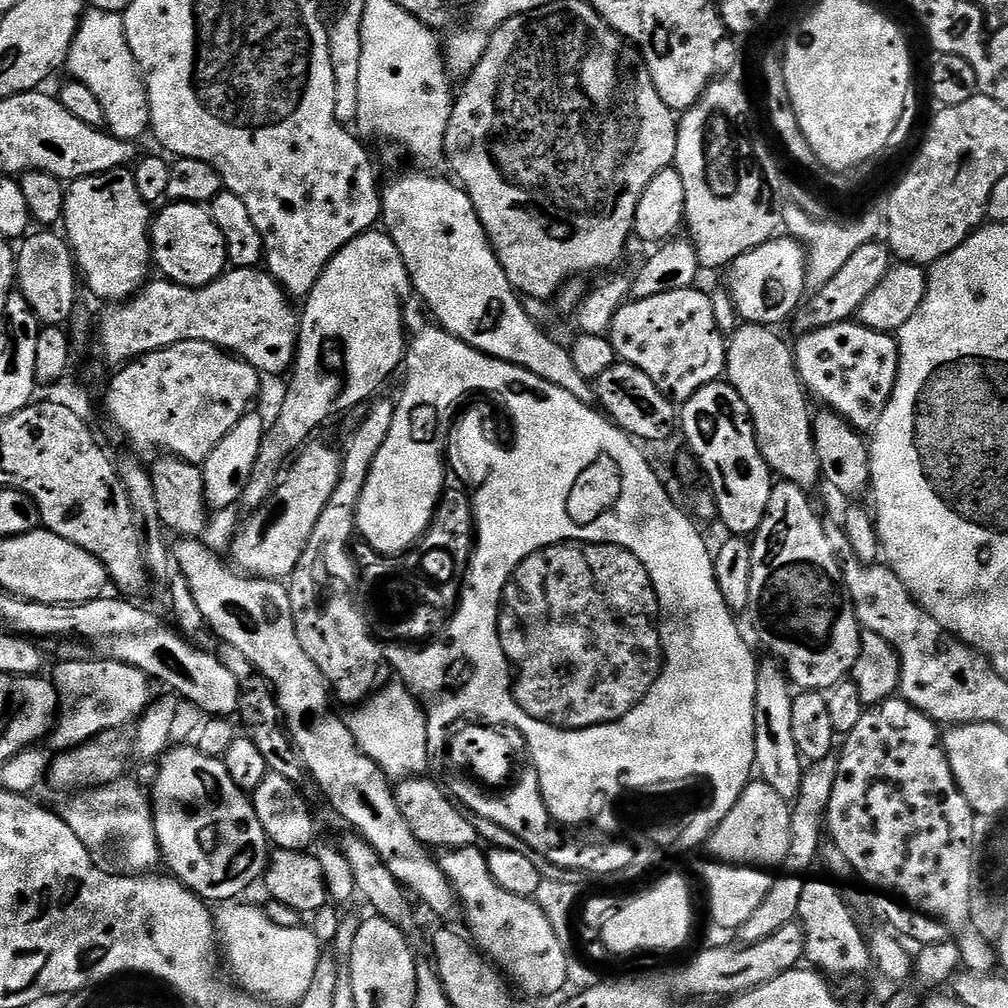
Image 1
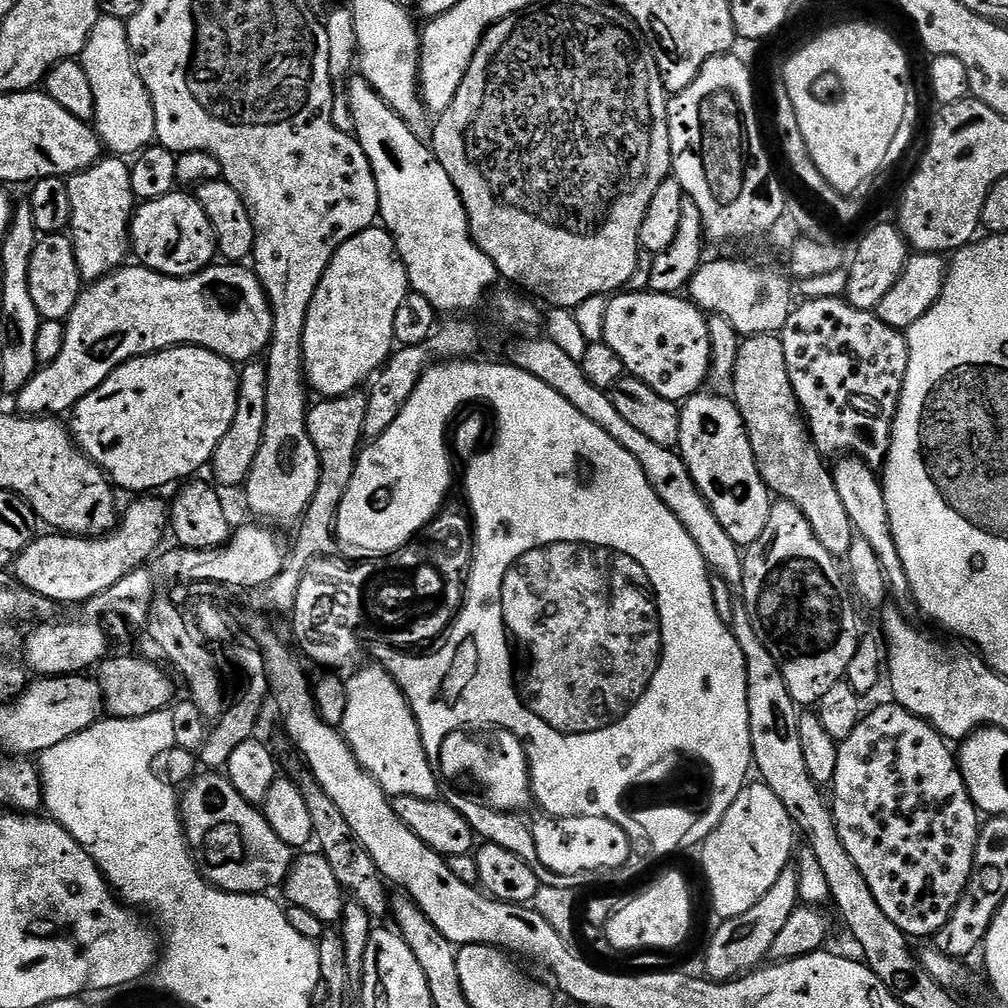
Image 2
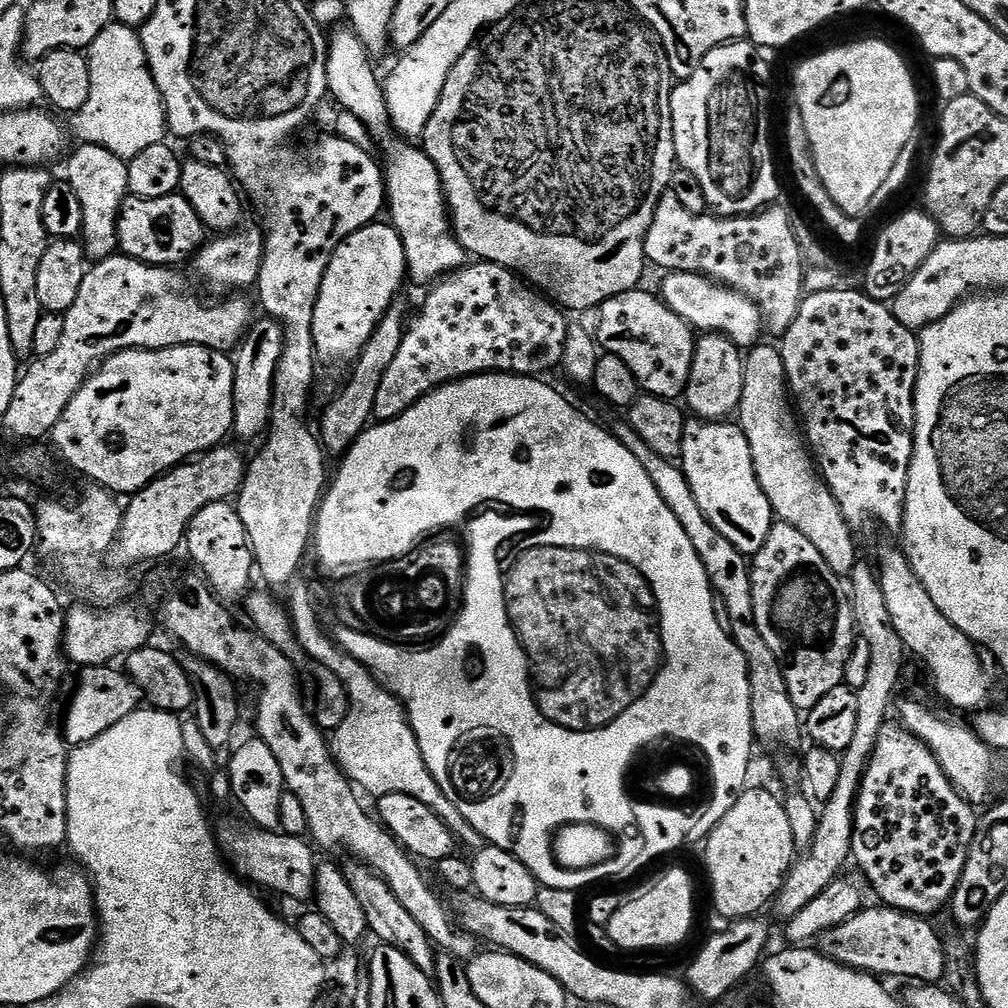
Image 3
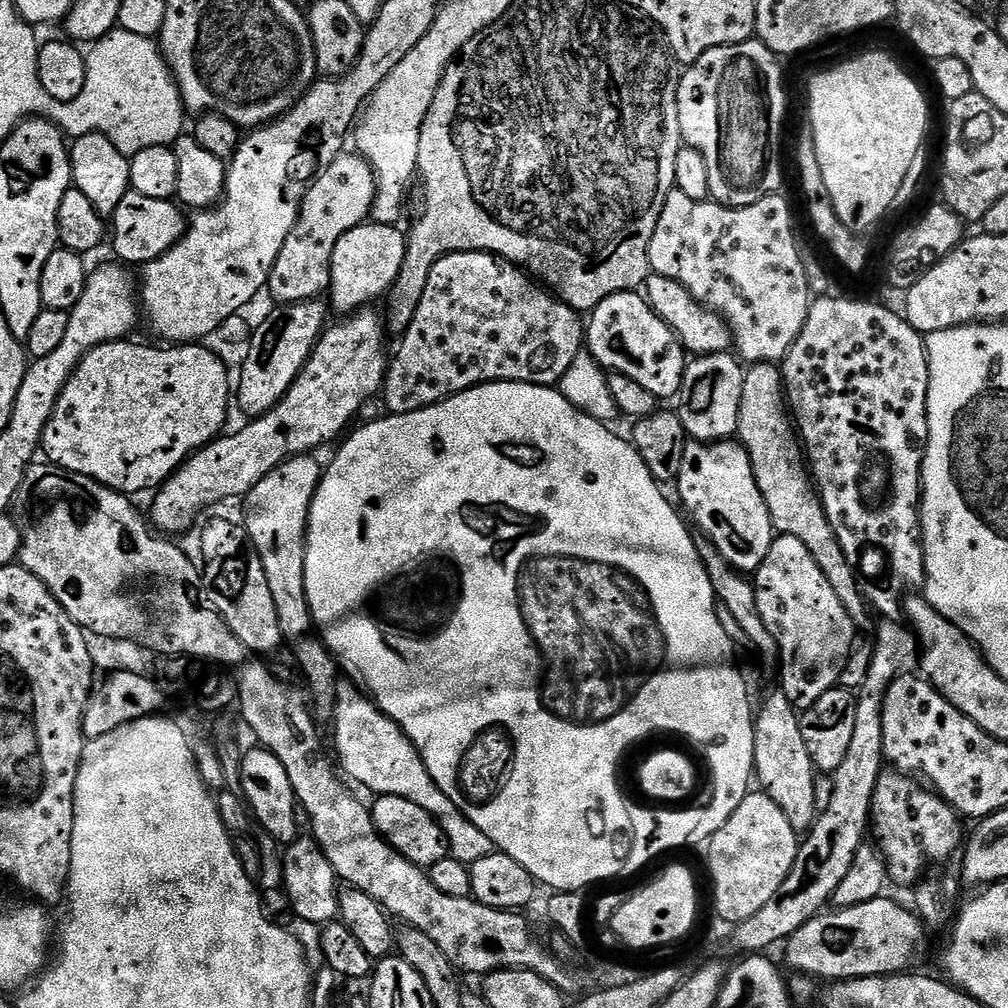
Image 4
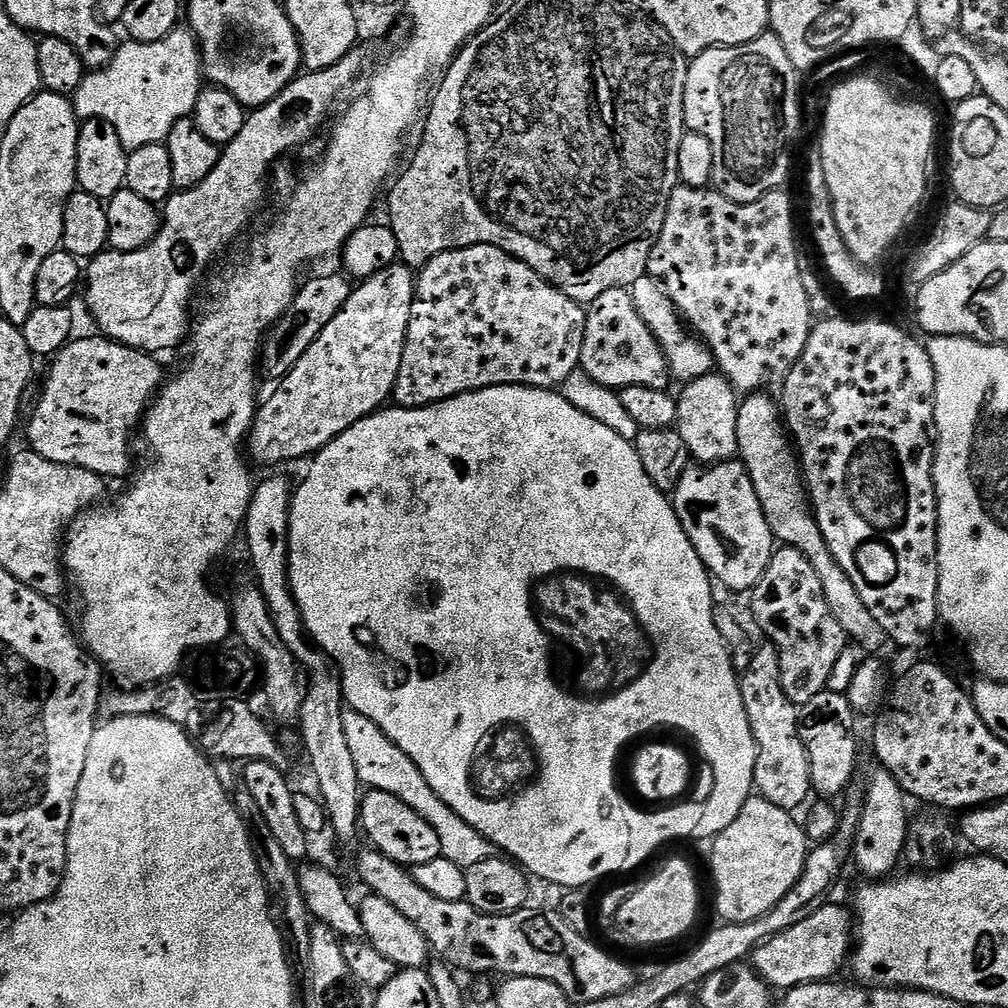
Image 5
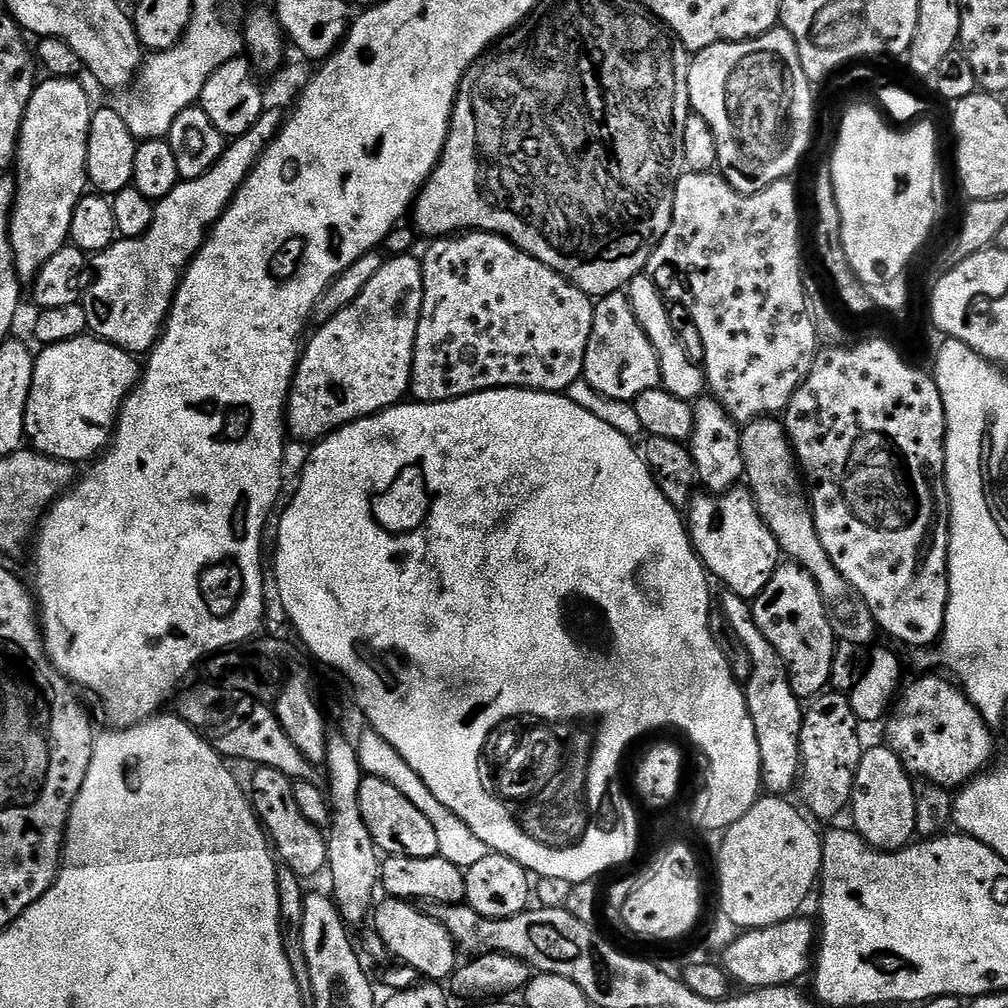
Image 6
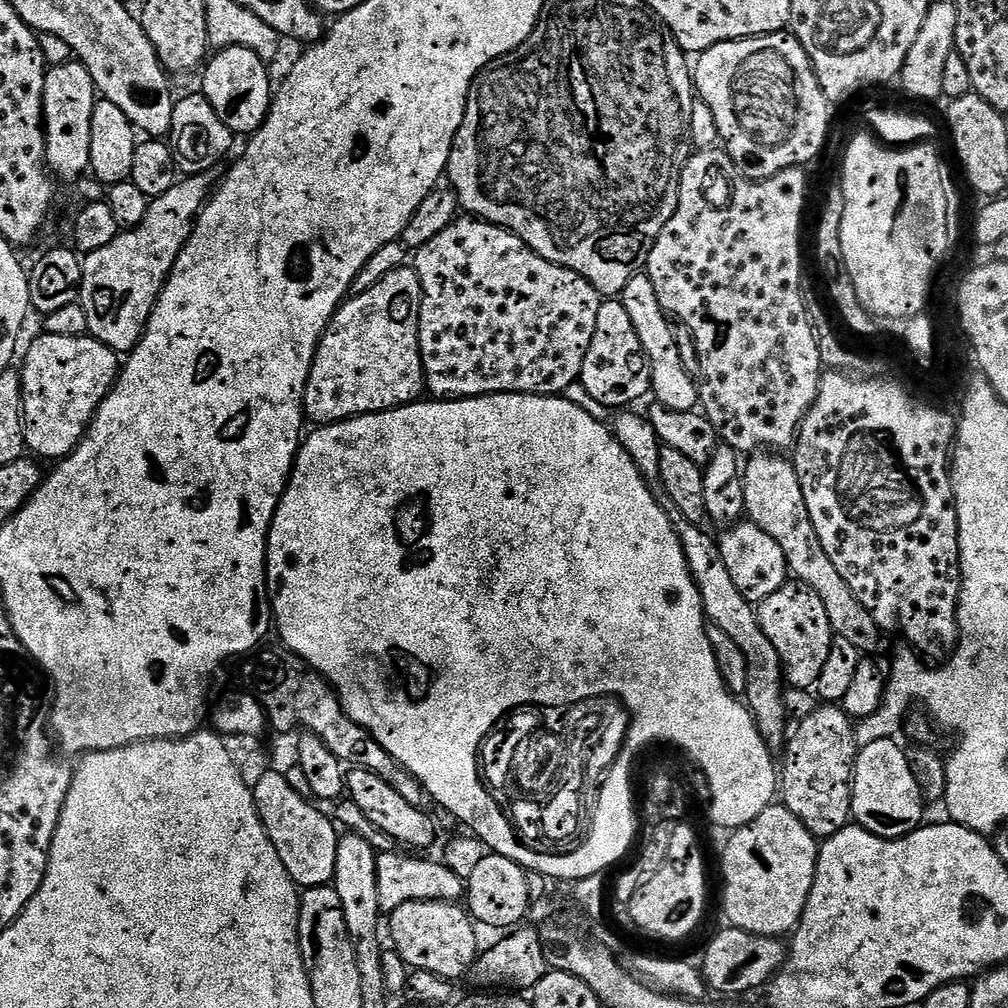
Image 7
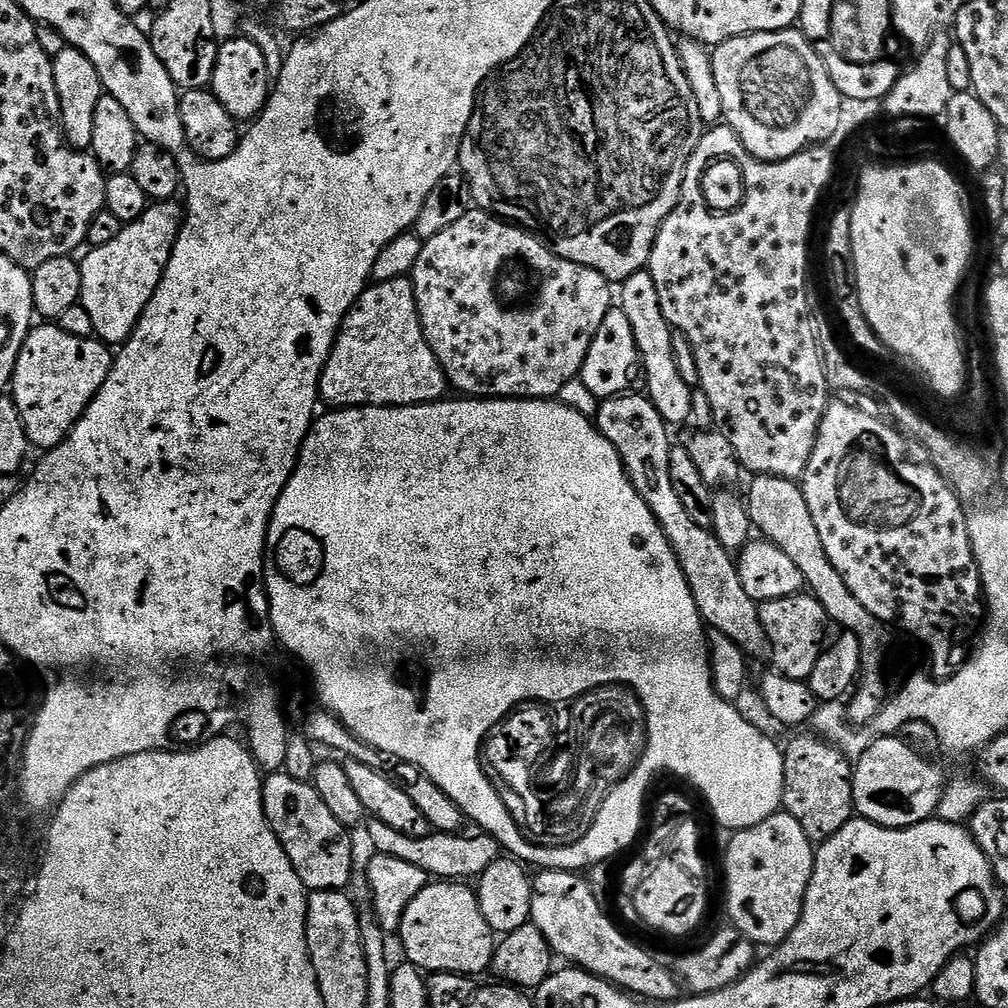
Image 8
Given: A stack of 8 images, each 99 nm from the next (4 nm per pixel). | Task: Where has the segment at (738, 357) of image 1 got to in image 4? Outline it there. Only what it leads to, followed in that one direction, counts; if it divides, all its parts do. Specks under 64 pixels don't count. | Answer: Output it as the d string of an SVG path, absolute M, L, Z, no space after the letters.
M753 364L745 371L738 440L748 452L756 485L762 490L762 498L772 515L773 529L781 536L798 538L798 542L810 550L814 562L818 562L822 574L826 574L826 582L834 586L834 594L838 594L838 602L848 611L853 625L860 626L866 601L860 593L856 571L846 562L846 554L842 554L842 546L838 546L838 538L820 505L820 493L813 485L797 429L786 407L784 377L776 364Z

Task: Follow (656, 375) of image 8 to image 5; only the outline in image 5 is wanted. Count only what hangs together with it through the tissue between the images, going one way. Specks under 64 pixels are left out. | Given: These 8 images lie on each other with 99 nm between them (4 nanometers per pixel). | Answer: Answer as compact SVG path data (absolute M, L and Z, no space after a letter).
M645 274L642 278L638 278L638 282L632 284L630 291L634 310L642 314L642 322L646 322L646 326L659 342L660 349L664 351L671 379L687 382L713 375L716 359L712 357L712 351L708 349L703 339L697 338L689 331L680 313L676 311L676 305L672 303L672 299L668 297L662 285L653 276Z

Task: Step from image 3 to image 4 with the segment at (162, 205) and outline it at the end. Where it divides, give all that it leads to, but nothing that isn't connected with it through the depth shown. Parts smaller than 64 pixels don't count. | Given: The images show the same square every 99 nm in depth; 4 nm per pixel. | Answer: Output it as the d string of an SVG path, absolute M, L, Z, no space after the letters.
M130 190L122 202L118 202L110 217L110 244L112 240L112 248L117 256L115 259L128 266L143 266L166 254L166 250L170 250L184 236L186 216L183 214L172 200L146 198Z

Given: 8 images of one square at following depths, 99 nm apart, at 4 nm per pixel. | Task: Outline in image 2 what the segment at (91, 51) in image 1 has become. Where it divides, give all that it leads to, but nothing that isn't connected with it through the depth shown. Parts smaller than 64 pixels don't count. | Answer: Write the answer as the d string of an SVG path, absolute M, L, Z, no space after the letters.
M101 15L81 52L80 61L93 87L96 103L94 127L101 145L120 158L143 152L156 140L154 106L142 78L136 73L136 63L128 45L127 23Z

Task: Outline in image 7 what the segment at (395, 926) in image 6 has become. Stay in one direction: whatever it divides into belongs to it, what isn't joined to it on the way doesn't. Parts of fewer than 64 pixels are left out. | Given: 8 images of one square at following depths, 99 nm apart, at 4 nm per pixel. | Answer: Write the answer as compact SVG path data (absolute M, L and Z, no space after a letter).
M441 900L406 902L387 917L386 928L392 931L391 947L412 970L430 970L430 974L456 982L459 976L469 975L478 955L477 925L459 903L447 904Z

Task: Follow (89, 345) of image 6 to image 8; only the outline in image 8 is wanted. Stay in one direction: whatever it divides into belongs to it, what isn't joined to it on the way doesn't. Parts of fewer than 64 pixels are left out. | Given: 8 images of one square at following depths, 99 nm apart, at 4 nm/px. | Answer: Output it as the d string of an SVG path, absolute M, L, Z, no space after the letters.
M44 322L41 325L41 328L40 325L33 327L26 342L22 342L22 350L16 359L16 369L12 371L10 395L12 401L18 406L18 414L24 423L29 445L36 447L37 444L40 450L47 450L57 448L67 438L68 431L80 421L80 416L98 394L102 382L106 382L112 369L114 356L109 345L99 339L83 340L77 336L71 336L52 322Z

